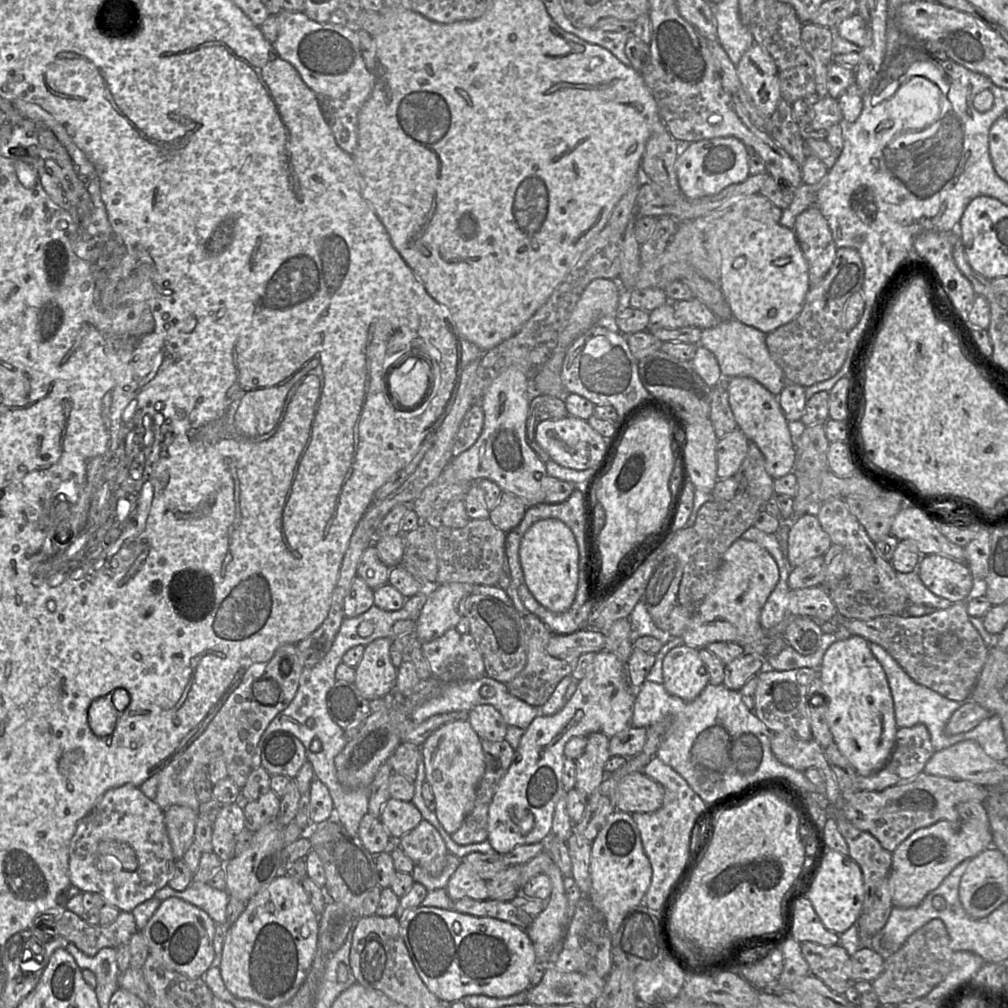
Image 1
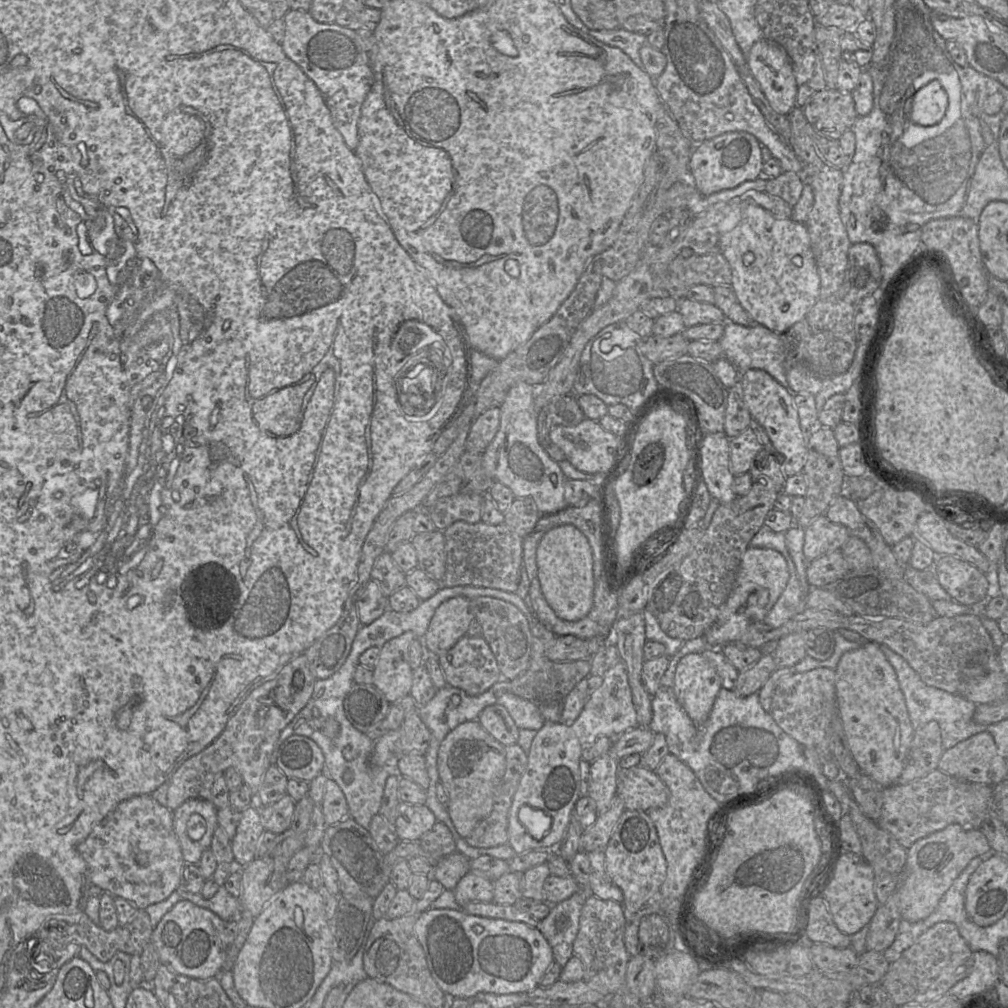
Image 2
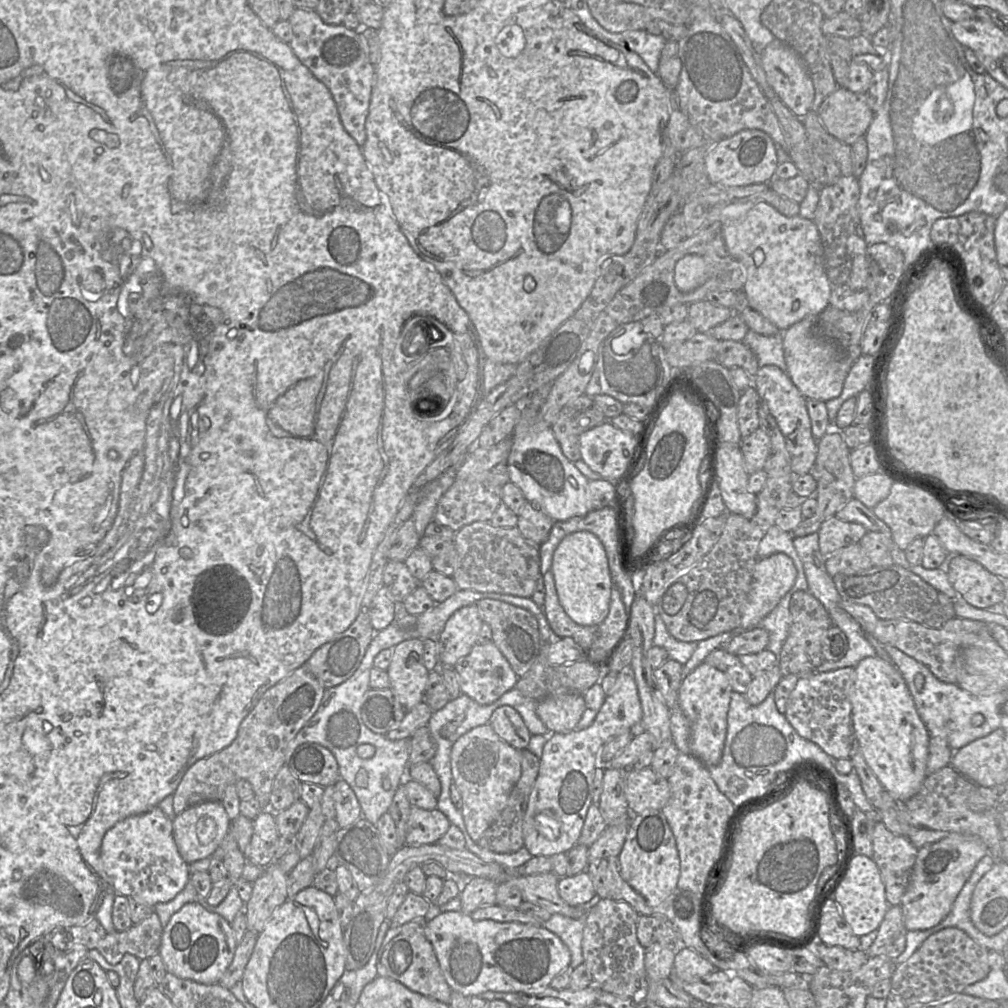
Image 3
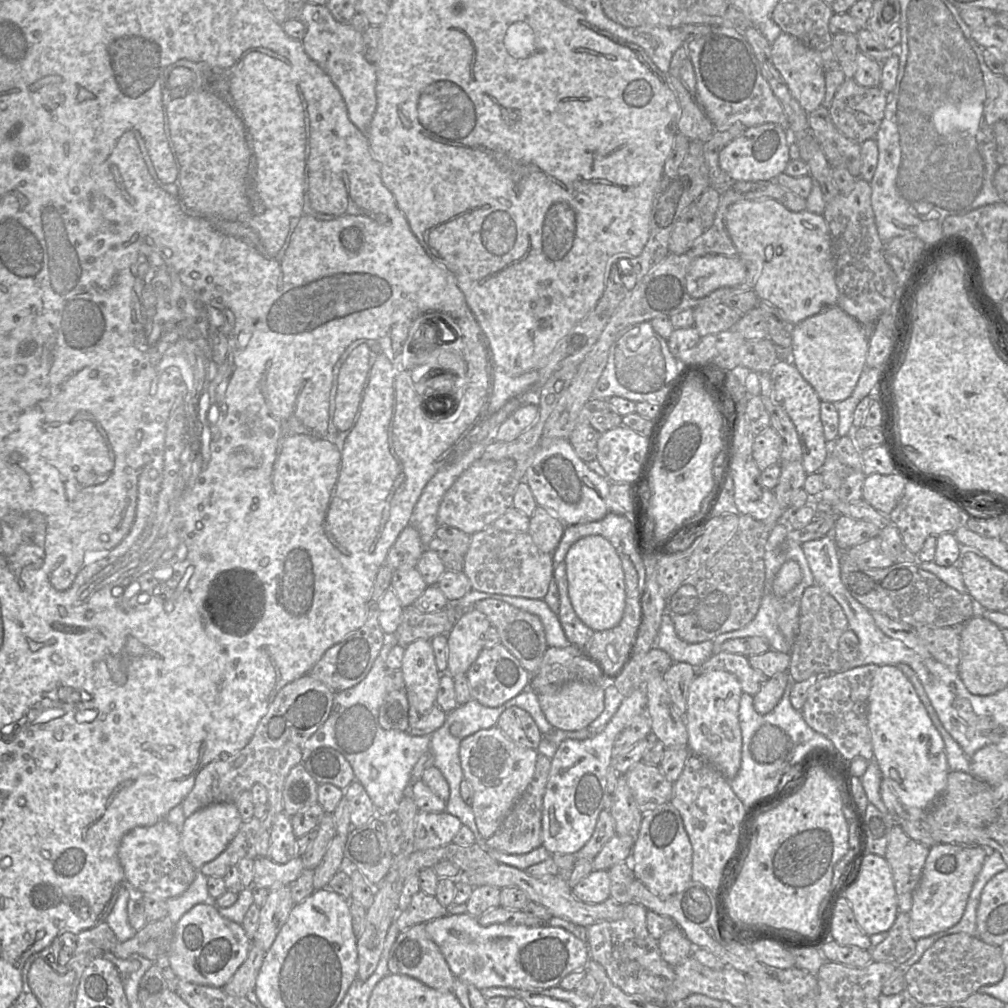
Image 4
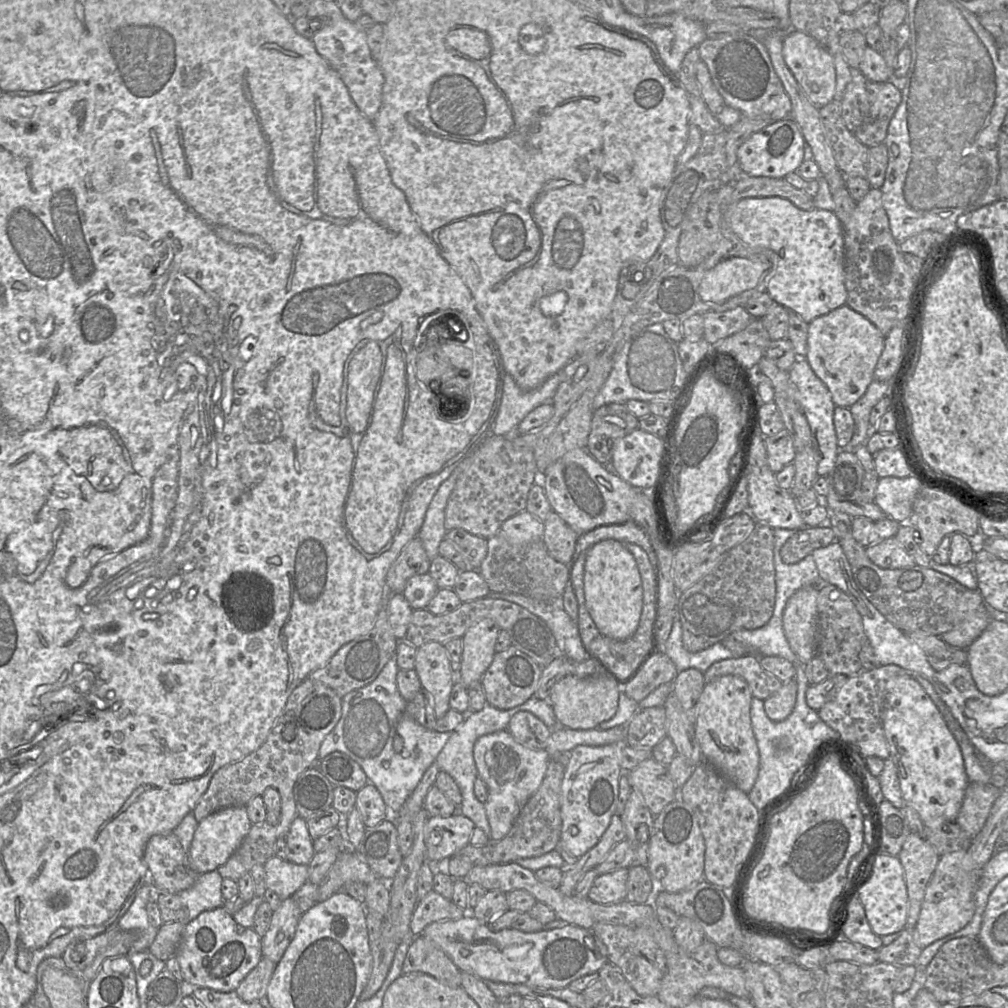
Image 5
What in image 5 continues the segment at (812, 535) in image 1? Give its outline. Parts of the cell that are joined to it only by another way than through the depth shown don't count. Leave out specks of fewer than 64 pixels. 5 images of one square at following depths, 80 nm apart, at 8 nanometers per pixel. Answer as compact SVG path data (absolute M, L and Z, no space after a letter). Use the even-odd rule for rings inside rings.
M887 516L881 520L859 517L852 519L850 528L855 540L868 547L894 537L900 526L900 522Z

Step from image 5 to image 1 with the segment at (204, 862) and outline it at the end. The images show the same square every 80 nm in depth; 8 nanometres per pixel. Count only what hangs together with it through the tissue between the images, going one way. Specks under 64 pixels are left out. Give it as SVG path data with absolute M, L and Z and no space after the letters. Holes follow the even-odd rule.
M172 806L164 811L168 837L176 859L192 846L198 812L186 806Z

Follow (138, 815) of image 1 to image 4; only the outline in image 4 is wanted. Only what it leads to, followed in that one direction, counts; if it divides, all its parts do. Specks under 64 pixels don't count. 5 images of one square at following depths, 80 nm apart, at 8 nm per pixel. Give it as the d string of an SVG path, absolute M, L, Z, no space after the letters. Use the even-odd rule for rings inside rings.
M166 818L152 826L138 827L128 832L120 842L118 858L126 882L143 897L154 900L170 900L182 894L188 889L197 875L197 871L191 866L182 850L180 832Z

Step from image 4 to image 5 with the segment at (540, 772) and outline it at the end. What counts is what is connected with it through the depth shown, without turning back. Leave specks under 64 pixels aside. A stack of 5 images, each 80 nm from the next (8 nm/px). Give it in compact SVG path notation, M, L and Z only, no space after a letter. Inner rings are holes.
M552 759L549 761L540 787L523 806L509 833L484 848L484 855L489 863L511 863L518 859L538 857L557 849L562 829L560 802L564 769L560 762Z

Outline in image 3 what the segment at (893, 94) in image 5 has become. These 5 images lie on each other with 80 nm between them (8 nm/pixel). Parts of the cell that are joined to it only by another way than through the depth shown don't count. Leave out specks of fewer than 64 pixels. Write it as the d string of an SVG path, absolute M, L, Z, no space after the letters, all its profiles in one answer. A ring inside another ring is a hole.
M838 86L834 92L828 95L816 113L829 134L849 145L865 135L875 115L868 105L866 92L852 92L844 86Z

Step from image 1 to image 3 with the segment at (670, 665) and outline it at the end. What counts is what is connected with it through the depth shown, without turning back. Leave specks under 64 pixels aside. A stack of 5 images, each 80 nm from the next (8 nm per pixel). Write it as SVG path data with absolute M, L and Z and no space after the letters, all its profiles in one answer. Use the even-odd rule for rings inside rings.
M703 662L688 673L678 691L678 705L690 723L691 755L707 766L718 764L727 730L727 712L733 689L727 675Z

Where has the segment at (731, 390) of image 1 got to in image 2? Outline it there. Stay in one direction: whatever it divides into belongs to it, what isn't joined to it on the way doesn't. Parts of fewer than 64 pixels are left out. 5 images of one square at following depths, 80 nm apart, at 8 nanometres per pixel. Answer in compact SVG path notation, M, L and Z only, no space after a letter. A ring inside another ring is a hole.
M761 369L742 371L739 384L730 389L742 398L751 414L753 427L756 427L763 446L770 447L783 457L784 474L789 477L802 473L807 461L807 433L799 421L795 393Z

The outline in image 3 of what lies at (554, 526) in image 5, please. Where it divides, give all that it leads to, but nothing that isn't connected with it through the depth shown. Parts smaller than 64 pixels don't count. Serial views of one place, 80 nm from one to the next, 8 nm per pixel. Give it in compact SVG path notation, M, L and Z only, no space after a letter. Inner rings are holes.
M529 501L517 516L516 528L528 542L537 547L548 539L555 523L539 504Z

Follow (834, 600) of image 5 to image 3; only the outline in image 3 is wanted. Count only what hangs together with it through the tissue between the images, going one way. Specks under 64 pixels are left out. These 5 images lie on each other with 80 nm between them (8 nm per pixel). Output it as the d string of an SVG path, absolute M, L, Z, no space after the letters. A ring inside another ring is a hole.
M808 590L796 592L790 602L792 624L787 639L778 654L778 666L782 675L794 675L812 671L824 662L838 661L849 646L846 634L833 624L825 606Z

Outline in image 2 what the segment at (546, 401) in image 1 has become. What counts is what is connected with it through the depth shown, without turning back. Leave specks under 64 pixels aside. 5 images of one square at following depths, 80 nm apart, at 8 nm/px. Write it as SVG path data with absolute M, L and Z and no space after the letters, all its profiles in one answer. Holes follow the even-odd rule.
M575 395L557 397L540 409L538 413L538 437L541 446L556 462L563 461L563 451L550 442L549 431L553 426L575 426L586 419Z

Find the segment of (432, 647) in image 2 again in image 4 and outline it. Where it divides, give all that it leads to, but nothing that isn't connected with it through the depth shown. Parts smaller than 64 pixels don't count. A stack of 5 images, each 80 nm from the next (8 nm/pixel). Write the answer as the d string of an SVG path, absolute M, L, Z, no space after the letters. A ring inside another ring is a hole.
M475 608L464 611L446 635L448 644L446 671L451 676L465 676L485 648L483 636L491 627L487 617Z

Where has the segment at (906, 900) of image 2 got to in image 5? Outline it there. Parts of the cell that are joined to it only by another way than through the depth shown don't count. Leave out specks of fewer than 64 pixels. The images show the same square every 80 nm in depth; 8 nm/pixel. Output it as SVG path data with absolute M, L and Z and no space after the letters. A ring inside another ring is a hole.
M967 850L956 851L941 855L933 875L927 885L921 904L919 918L913 929L914 941L924 949L931 943L953 934L965 927L974 914L974 892L980 878L979 867L972 863L972 858Z

